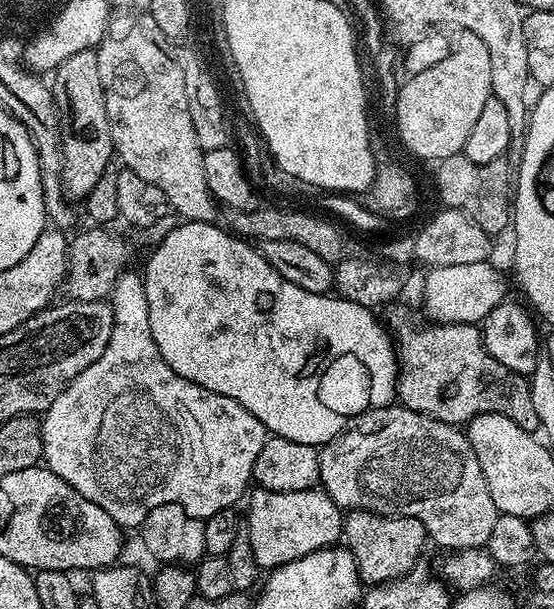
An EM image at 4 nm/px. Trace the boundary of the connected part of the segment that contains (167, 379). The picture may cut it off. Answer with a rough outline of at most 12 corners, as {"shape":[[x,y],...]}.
{"shape":[[144,277],[43,413],[43,463],[124,530],[239,505],[262,422],[166,366]]}

